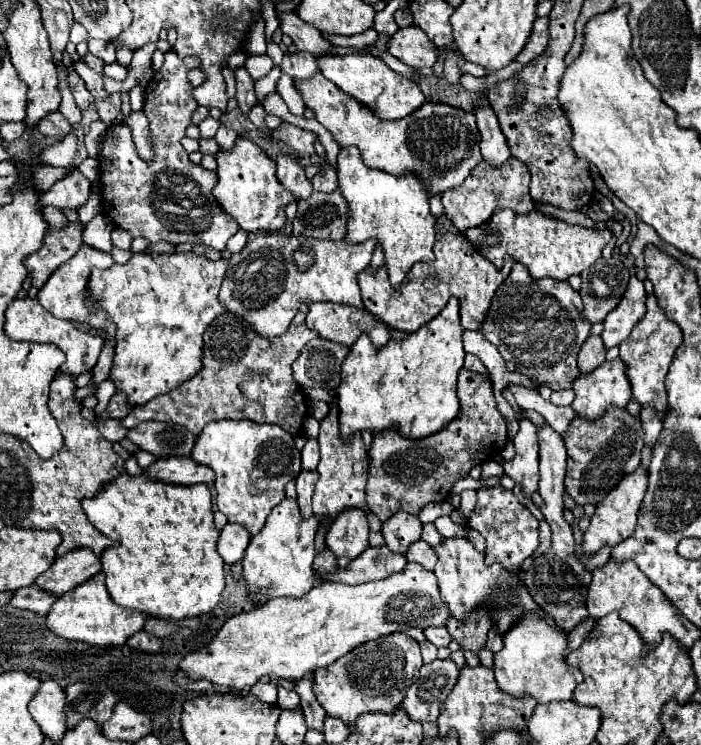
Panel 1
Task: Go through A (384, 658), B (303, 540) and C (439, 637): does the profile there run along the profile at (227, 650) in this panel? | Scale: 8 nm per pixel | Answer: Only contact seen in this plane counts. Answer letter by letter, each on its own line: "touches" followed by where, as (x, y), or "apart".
A: touches (353, 648)
B: touches (290, 596)
C: touches (435, 626)

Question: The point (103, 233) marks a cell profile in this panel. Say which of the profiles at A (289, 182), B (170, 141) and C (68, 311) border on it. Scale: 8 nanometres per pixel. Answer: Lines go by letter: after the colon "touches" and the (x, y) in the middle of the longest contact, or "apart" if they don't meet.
A: apart
B: touches (108, 217)
C: touches (95, 248)

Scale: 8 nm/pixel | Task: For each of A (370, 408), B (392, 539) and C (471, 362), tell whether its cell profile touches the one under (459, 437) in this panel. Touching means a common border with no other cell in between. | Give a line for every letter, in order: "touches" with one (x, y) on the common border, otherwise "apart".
A: touches (438, 430)
B: touches (398, 512)
C: touches (477, 372)

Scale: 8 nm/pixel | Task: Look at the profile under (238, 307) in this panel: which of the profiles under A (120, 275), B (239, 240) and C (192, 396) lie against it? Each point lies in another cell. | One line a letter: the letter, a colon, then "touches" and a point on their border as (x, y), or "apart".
A: touches (221, 285)
B: touches (242, 248)
C: touches (253, 327)

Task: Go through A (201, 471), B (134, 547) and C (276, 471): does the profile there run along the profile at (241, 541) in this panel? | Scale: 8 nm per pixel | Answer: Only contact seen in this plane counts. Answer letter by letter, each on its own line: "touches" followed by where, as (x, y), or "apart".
A: apart
B: touches (217, 549)
C: touches (241, 526)

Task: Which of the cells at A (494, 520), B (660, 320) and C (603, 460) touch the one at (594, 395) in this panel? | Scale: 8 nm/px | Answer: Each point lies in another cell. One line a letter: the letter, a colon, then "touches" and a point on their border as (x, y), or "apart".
A: apart
B: touches (626, 376)
C: touches (601, 417)

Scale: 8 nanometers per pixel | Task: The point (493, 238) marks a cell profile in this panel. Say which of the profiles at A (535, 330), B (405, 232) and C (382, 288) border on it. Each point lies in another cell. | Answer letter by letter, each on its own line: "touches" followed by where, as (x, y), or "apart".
A: touches (538, 279)
B: apart
C: touches (473, 247)

